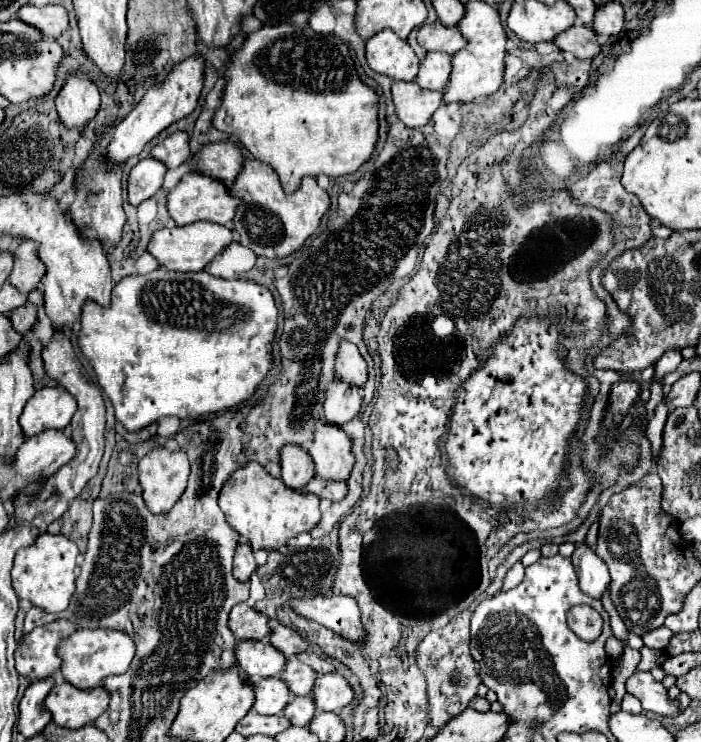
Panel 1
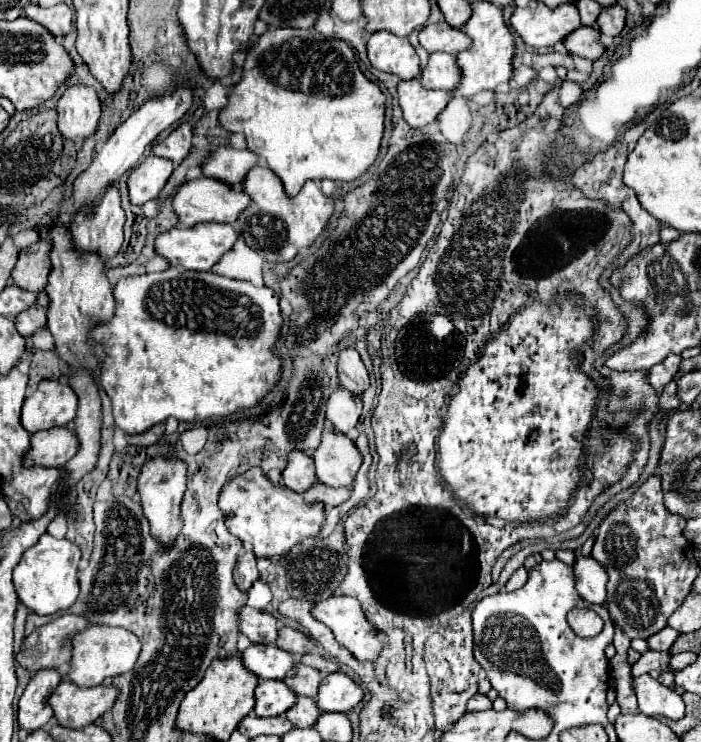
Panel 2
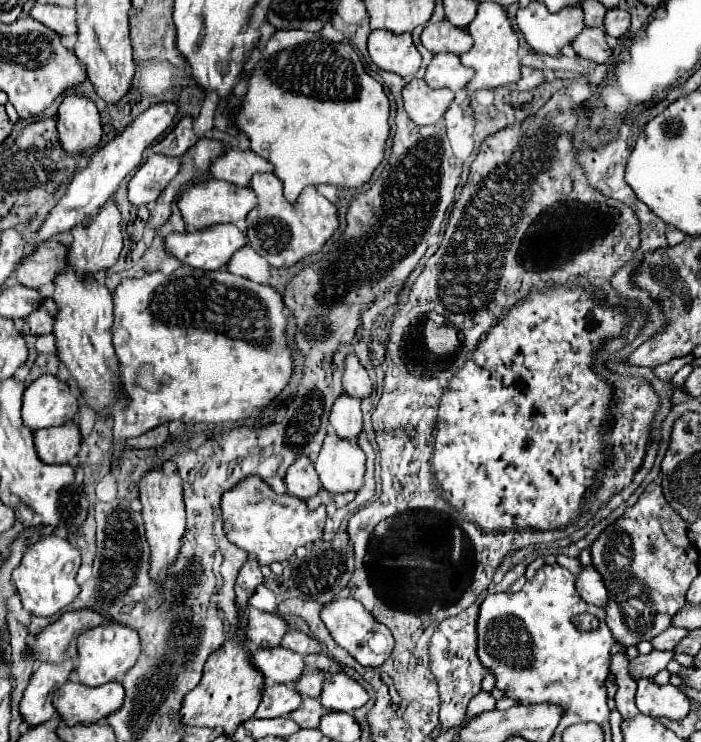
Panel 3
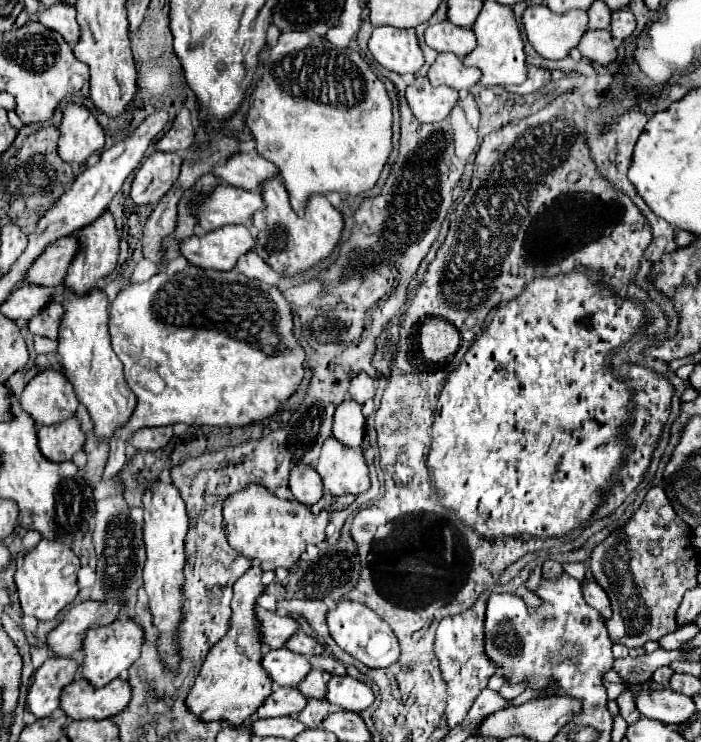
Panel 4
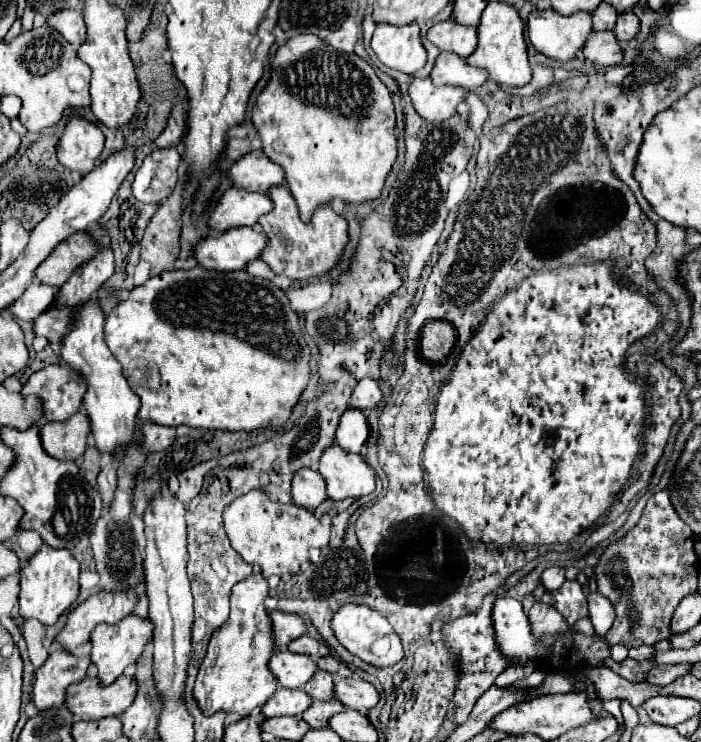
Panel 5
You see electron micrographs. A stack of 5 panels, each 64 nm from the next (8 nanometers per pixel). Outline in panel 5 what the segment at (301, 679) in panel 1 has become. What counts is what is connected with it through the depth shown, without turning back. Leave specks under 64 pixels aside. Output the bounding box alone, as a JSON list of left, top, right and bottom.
[304,670,332,700]

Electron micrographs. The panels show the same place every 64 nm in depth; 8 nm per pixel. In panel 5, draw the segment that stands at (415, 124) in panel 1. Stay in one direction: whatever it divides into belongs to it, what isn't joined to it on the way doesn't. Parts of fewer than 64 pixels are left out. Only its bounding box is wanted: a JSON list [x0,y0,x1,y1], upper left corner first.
[408,78,464,122]

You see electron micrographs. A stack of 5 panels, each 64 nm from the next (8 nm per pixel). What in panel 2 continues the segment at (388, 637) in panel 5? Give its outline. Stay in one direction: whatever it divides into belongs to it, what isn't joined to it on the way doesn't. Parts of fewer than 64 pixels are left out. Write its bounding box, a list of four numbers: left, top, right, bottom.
[310,596,384,662]

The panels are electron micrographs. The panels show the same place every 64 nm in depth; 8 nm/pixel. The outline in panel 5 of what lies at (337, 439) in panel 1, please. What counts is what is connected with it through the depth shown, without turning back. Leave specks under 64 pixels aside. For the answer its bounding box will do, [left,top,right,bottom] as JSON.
[318,442,374,500]

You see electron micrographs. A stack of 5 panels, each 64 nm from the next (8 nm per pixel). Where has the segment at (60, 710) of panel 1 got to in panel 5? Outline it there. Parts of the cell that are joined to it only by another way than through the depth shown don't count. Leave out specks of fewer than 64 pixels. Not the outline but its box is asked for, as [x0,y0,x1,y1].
[66,676,136,720]

